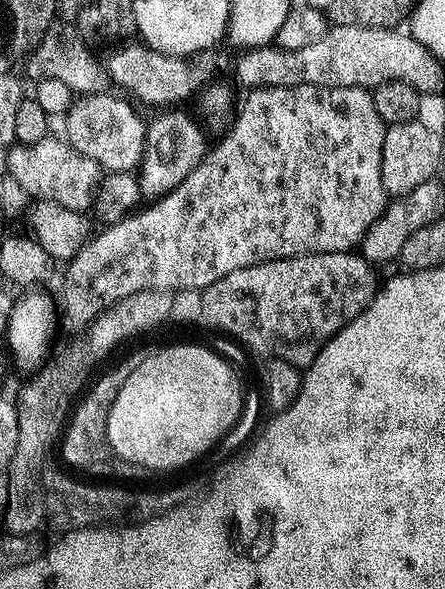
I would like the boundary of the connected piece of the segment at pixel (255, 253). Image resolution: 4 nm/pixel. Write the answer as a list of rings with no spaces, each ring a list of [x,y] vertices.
[[[302,84],[301,86],[263,86],[257,90],[248,90],[245,93],[244,103],[240,106],[240,111],[236,114],[236,119],[232,122],[232,128],[224,140],[212,151],[205,153],[202,161],[193,168],[186,176],[186,180],[182,180],[182,184],[175,186],[169,194],[164,194],[163,197],[157,199],[153,204],[150,204],[141,214],[131,213],[125,216],[118,222],[114,222],[103,227],[104,231],[101,234],[93,233],[84,247],[78,251],[71,261],[67,263],[68,271],[64,274],[64,306],[62,302],[62,314],[68,317],[68,322],[73,326],[73,331],[80,332],[93,322],[105,309],[122,300],[123,297],[130,296],[134,292],[142,292],[143,289],[166,290],[169,292],[177,292],[176,290],[196,290],[202,292],[210,284],[214,284],[218,280],[222,280],[222,276],[230,276],[230,272],[238,272],[238,268],[250,268],[254,264],[262,264],[263,262],[273,262],[274,260],[282,260],[283,258],[297,258],[300,254],[347,254],[355,251],[363,242],[364,237],[376,220],[382,216],[382,212],[388,206],[390,195],[384,191],[382,184],[382,144],[384,143],[384,132],[386,123],[382,120],[382,116],[378,116],[378,108],[374,108],[374,100],[371,93],[366,90],[361,90],[358,86],[311,86],[310,84]]]

